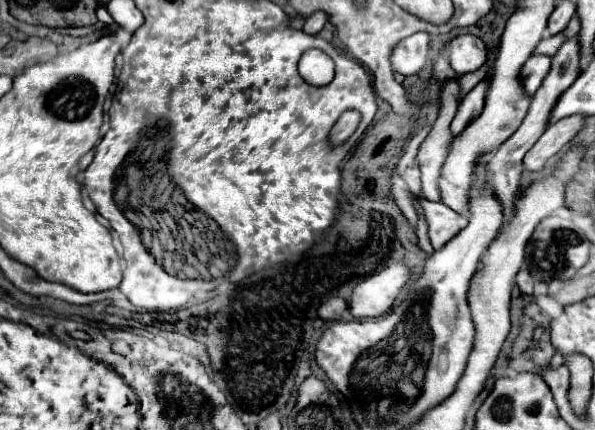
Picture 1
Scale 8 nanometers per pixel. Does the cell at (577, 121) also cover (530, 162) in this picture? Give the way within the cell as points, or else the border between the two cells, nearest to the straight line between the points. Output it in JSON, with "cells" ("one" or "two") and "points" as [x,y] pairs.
{"cells":"one","points":[[549,149]]}

